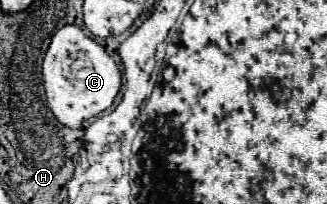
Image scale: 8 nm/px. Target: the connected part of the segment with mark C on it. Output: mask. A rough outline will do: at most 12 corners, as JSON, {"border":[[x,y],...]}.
{"border":[[79,26],[45,52],[47,104],[79,128],[113,104],[121,72]]}

